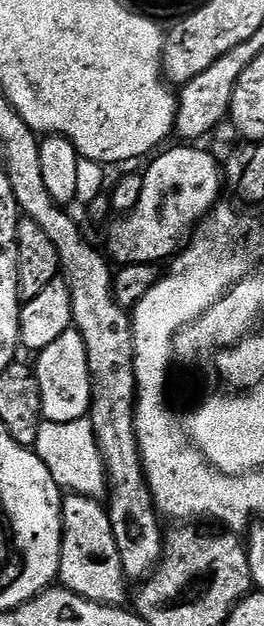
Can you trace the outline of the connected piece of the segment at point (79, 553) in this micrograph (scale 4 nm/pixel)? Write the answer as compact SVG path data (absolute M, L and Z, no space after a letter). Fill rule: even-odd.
M73 493L63 498L64 539L60 552L59 584L94 603L123 606L128 597L129 578L124 576L122 555L114 543L114 527L107 508L97 498Z

